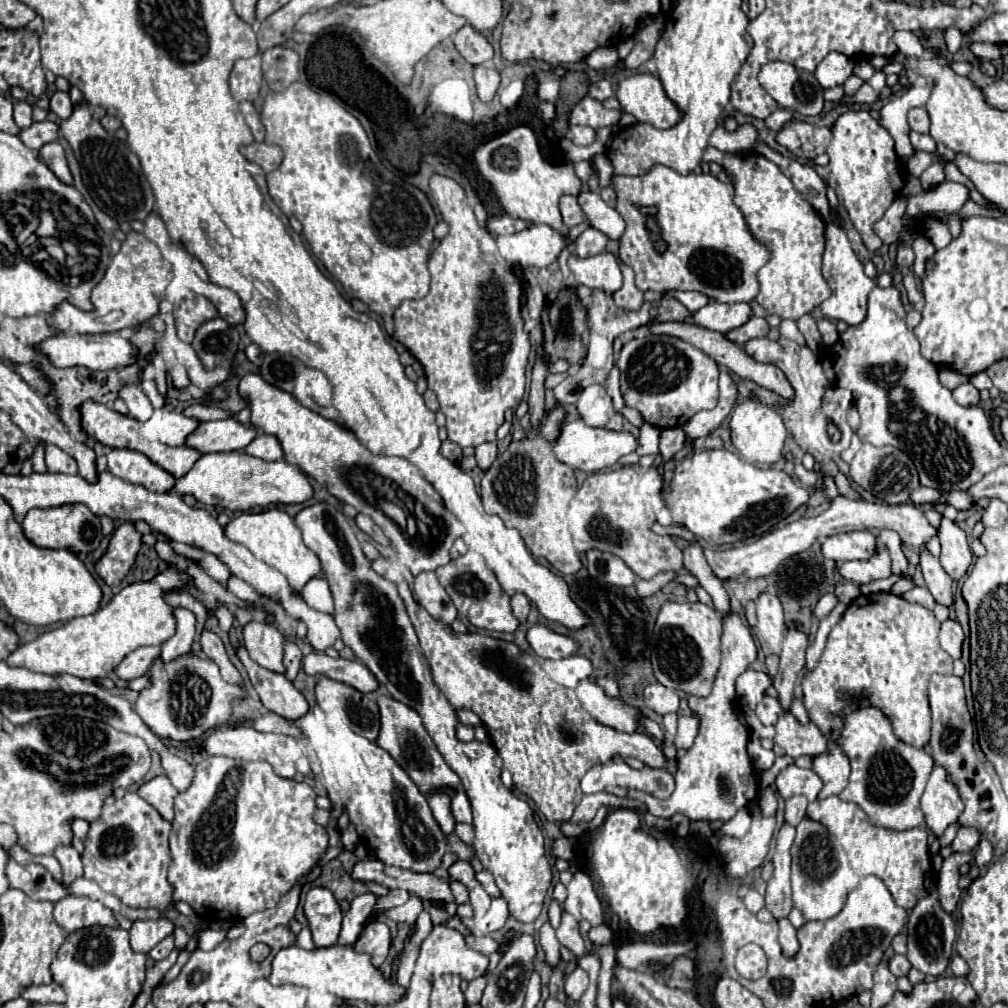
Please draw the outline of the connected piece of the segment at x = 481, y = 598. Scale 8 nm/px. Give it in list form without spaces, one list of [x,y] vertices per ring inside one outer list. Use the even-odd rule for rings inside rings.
[[[467,551],[465,555],[439,567],[437,577],[439,577],[439,583],[445,587],[447,595],[451,597],[453,605],[457,607],[457,611],[465,613],[471,625],[487,631],[503,631],[503,633],[517,631],[519,621],[511,611],[511,605],[509,605],[511,597],[499,587],[499,581],[495,579],[495,573],[487,567],[483,555],[475,551]]]

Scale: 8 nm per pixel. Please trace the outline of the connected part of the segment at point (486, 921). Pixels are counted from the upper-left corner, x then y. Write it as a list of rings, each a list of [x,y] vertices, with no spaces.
[[[497,897],[497,899],[491,901],[489,911],[477,921],[477,927],[479,927],[481,933],[485,933],[485,935],[487,935],[487,933],[495,933],[495,931],[499,931],[499,929],[505,925],[507,917],[509,917],[507,901],[505,901],[503,897]]]

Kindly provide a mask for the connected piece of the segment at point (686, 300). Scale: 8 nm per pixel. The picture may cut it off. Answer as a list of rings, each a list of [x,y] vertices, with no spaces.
[[[669,291],[667,295],[675,297],[677,301],[681,301],[691,313],[699,311],[703,305],[709,303],[709,299],[703,295],[703,293],[697,293],[697,291]]]

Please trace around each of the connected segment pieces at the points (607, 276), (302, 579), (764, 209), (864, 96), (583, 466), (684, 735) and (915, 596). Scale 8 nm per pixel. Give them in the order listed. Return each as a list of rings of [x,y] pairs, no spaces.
[[[599,253],[587,259],[573,255],[569,257],[569,269],[579,283],[591,289],[603,289],[607,295],[613,295],[623,285],[617,257],[611,253]]]
[[[271,507],[263,513],[241,513],[225,527],[225,535],[235,543],[245,545],[257,559],[281,571],[289,579],[289,585],[295,591],[301,591],[307,581],[311,581],[313,577],[321,577],[323,573],[319,557],[303,543],[301,531],[295,525],[295,519],[287,515],[283,509]]]
[[[707,147],[703,161],[719,163],[735,187],[735,205],[743,211],[755,239],[771,251],[769,263],[759,271],[761,291],[757,303],[771,315],[799,321],[831,297],[831,289],[821,275],[821,257],[825,251],[825,223],[821,215],[795,191],[775,163],[759,153],[727,153]]]
[[[863,83],[853,97],[843,97],[845,103],[867,103],[867,105],[871,105],[877,99],[879,99],[879,91],[875,91],[869,83]]]
[[[581,419],[573,423],[565,423],[561,437],[555,441],[553,451],[559,461],[567,463],[569,467],[581,469],[585,473],[595,473],[607,467],[613,467],[623,455],[629,455],[637,449],[637,437],[633,437],[629,431],[609,431],[609,429],[597,429],[585,425]]]
[[[695,715],[689,717],[679,717],[679,727],[677,727],[677,735],[675,735],[675,745],[677,749],[689,749],[695,735],[697,735],[697,727],[699,721]]]
[[[913,587],[911,591],[903,593],[903,599],[911,601],[911,603],[919,603],[919,605],[923,605],[927,609],[933,609],[937,605],[935,599],[933,599],[933,595],[927,591],[927,587]]]

